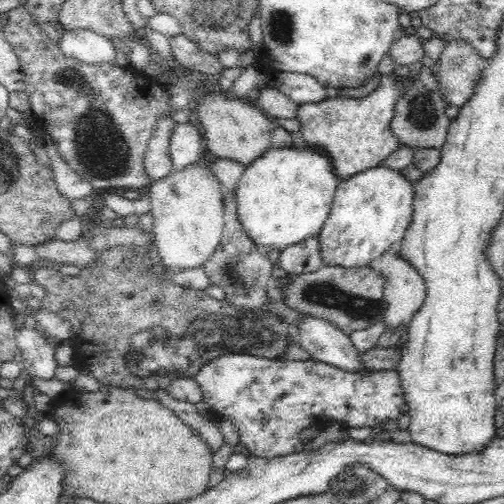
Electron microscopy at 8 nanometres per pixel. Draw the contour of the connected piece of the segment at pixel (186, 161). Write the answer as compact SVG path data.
M176 123L169 140L169 153L174 171L182 170L202 158L202 136L199 126Z

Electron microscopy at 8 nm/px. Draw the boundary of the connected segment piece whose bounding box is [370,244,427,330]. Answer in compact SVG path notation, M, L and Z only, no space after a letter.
M394 244L390 250L386 251L380 258L372 261L370 267L376 268L378 273L386 279L384 284L384 301L386 309L383 314L383 321L387 324L387 328L404 328L406 330L412 317L424 305L425 294L427 292L425 281L420 274L412 269L412 266L402 258L399 252L399 245Z

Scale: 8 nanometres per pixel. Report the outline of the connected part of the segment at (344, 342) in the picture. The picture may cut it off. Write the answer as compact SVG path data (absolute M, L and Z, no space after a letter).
M303 316L306 318L299 323L298 343L312 358L346 372L371 372L360 365L360 352L352 345L348 335L328 321Z

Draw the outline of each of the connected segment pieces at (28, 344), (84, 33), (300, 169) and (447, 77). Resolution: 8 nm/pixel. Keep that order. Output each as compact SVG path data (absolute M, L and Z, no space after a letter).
M20 329L16 336L16 345L21 351L21 365L28 378L52 380L55 377L55 348L44 339L39 330Z
M86 29L61 30L57 46L67 56L83 64L116 66L115 45L108 37Z
M300 142L293 148L268 148L260 158L256 158L245 168L235 189L240 224L248 238L262 251L274 248L283 251L310 236L318 237L331 213L335 190L339 184L335 172L332 172L331 160L319 148L311 148Z
M451 40L446 43L439 57L439 71L436 73L440 92L446 98L448 104L460 108L466 104L474 92L474 86L480 78L480 72L485 70L489 59L476 55L476 50L466 40Z

